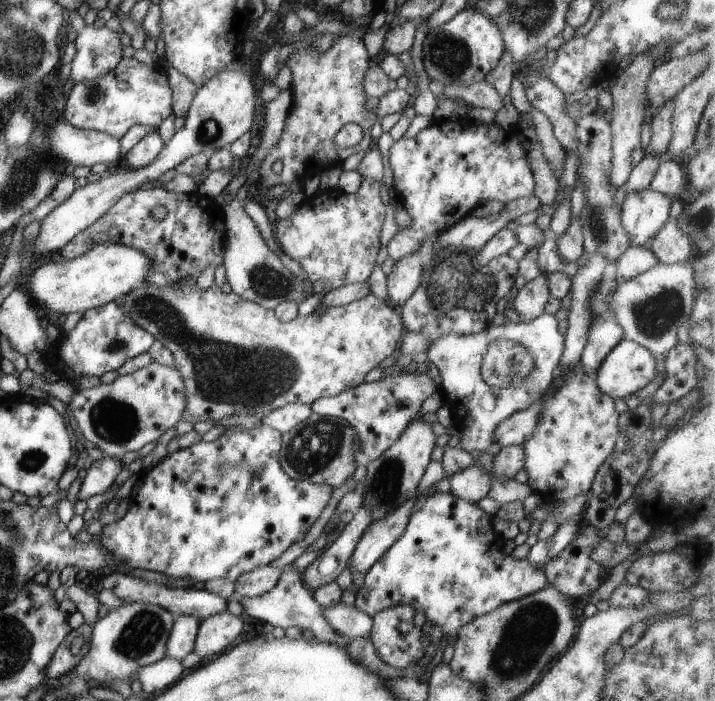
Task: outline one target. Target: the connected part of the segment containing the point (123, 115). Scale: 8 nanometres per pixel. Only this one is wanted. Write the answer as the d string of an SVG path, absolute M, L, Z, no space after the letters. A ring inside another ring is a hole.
M121 57L104 75L76 82L71 87L60 119L75 128L93 129L118 139L133 125L155 129L171 113L171 90L166 74L153 64L146 65L134 58Z

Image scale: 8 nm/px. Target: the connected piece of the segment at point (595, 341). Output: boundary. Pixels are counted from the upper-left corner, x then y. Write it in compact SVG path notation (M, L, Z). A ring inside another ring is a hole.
M601 278L590 292L590 323L585 346L578 358L587 374L594 374L605 355L623 338L623 330L607 304L608 295L618 287L618 283L615 279Z

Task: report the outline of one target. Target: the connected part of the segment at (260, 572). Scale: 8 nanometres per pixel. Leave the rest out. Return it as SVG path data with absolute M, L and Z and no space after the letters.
M259 565L253 570L244 572L234 580L232 590L238 597L254 597L276 585L280 569L270 565Z

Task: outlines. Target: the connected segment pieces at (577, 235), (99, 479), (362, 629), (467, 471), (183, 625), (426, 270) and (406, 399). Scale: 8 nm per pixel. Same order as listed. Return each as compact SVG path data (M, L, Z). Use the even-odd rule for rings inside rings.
M575 180L570 196L570 217L566 231L554 237L555 250L563 264L574 262L582 253L582 234L579 213L584 203L583 187Z
M103 456L100 460L94 460L82 474L76 500L83 501L107 490L107 487L112 485L119 470L125 466L119 460L107 456Z
M337 601L334 605L321 607L324 621L342 637L369 637L371 617L361 612L355 605L348 605Z
M472 464L449 477L450 492L470 503L483 498L490 489L490 478L481 465Z
M197 615L178 616L166 640L165 657L181 660L187 653L191 653L199 623L200 618Z
M441 247L430 254L424 259L417 288L398 308L405 330L422 334L428 346L449 333L464 335L485 330L513 293L518 261L503 253L480 265L475 252Z
M410 371L394 376L380 377L378 380L366 383L363 381L353 388L339 391L330 397L319 397L310 404L313 413L325 418L339 418L348 422L354 430L354 440L360 444L360 450L369 461L375 460L382 452L385 452L391 444L398 439L401 431L419 415L418 410L427 396L437 391L435 382L429 374Z

